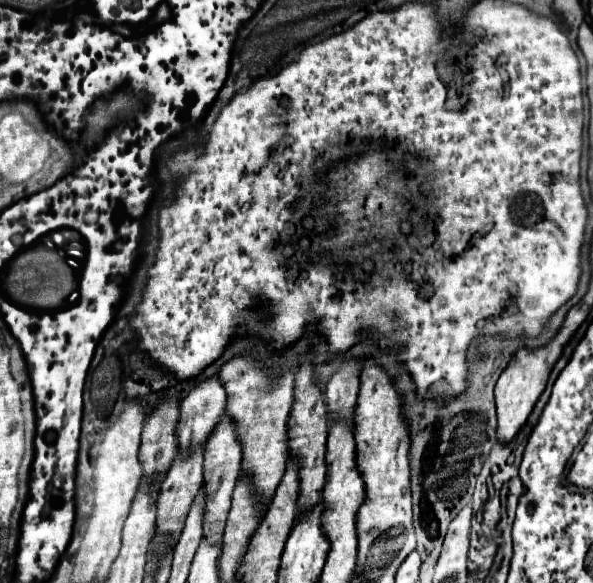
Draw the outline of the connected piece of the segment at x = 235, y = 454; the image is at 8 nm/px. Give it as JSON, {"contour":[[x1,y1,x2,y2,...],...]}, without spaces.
{"contour":[[224,417,220,425,214,429,206,443,204,453,204,537,210,545,218,545,224,535,226,517,230,511,232,491,236,487,236,479,240,477,240,463,242,463,242,447,236,437,236,423]]}

